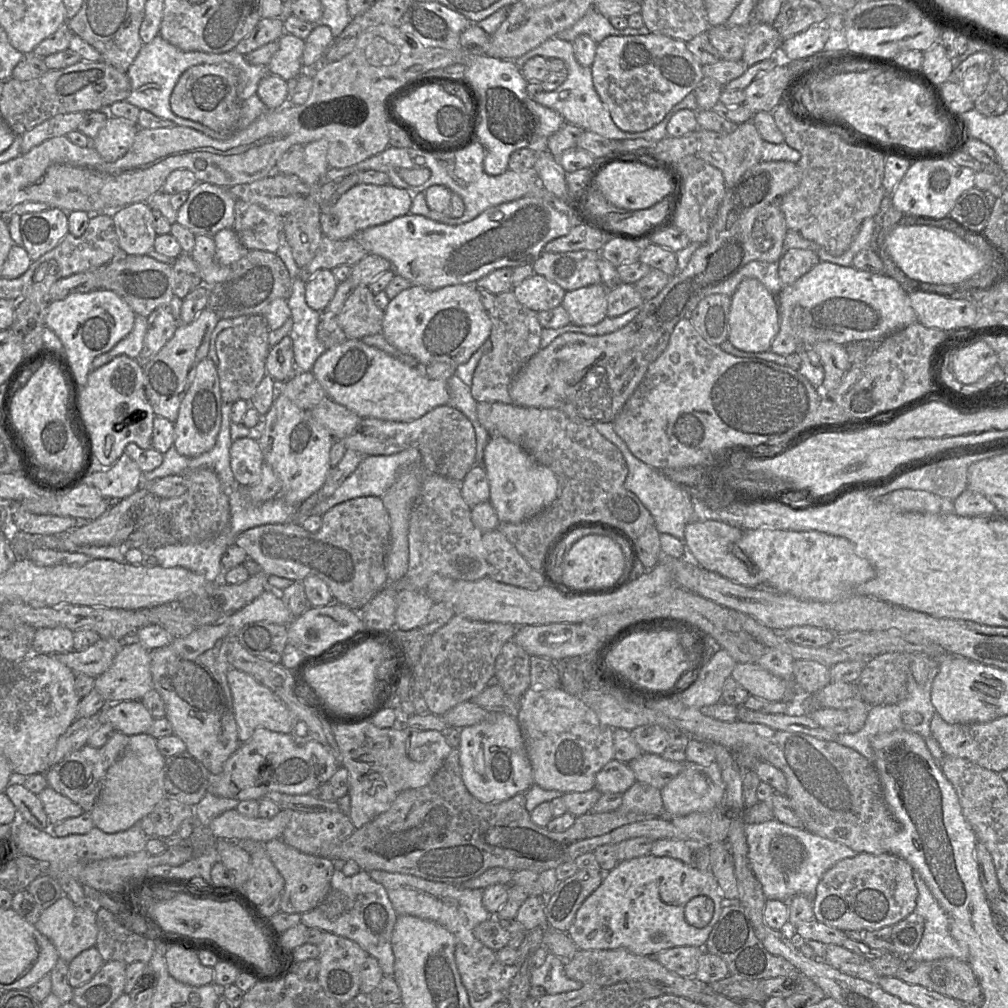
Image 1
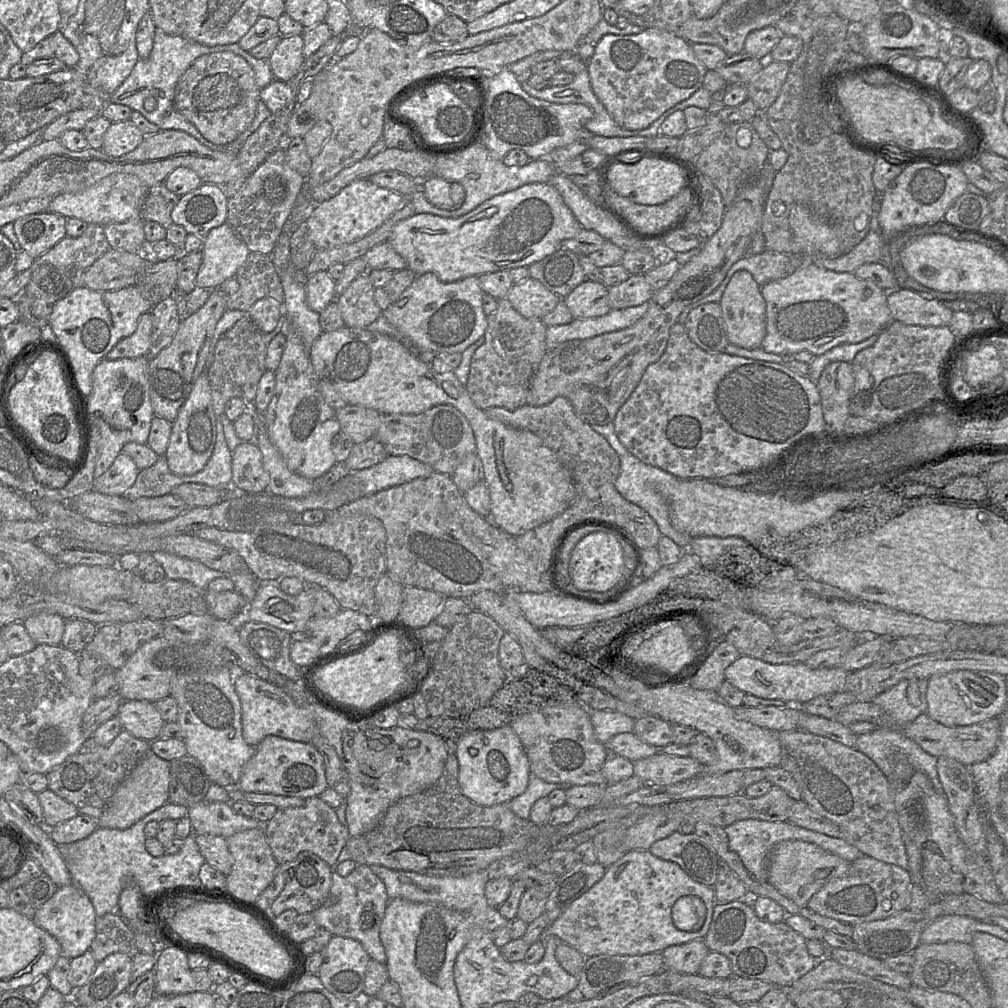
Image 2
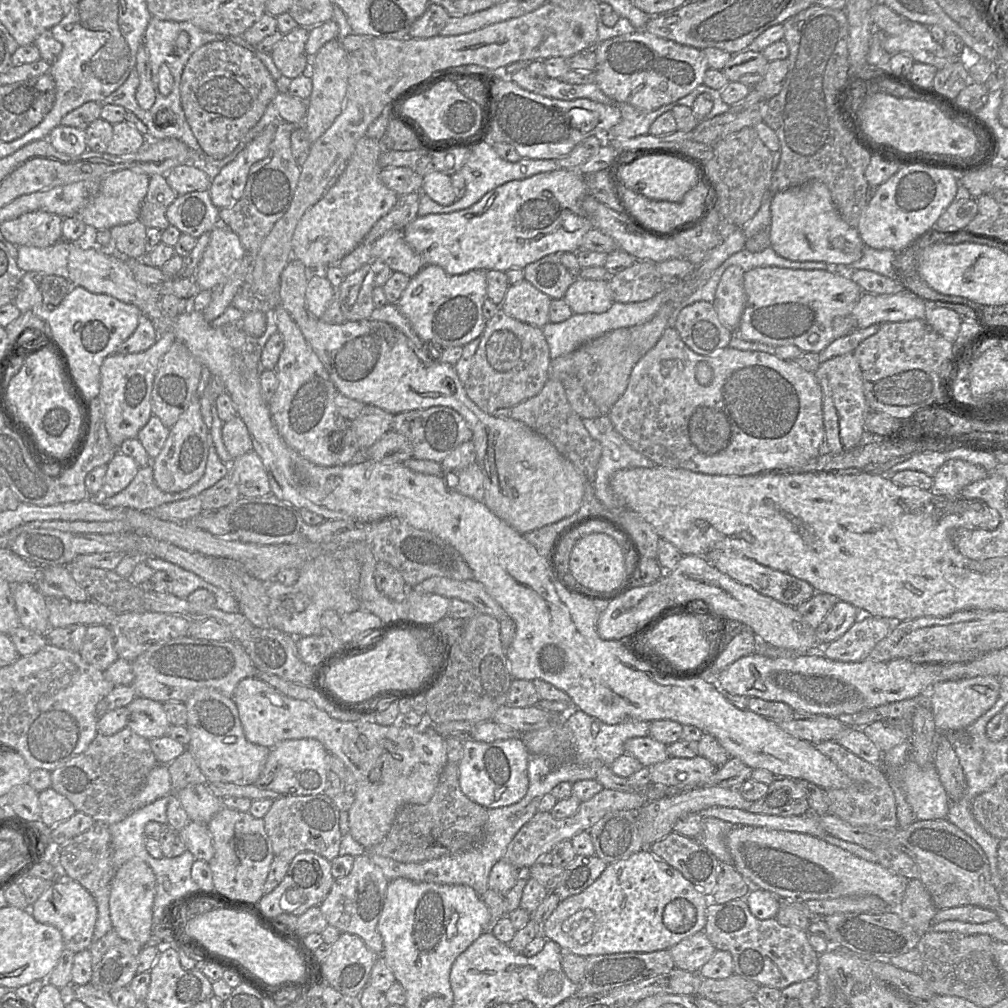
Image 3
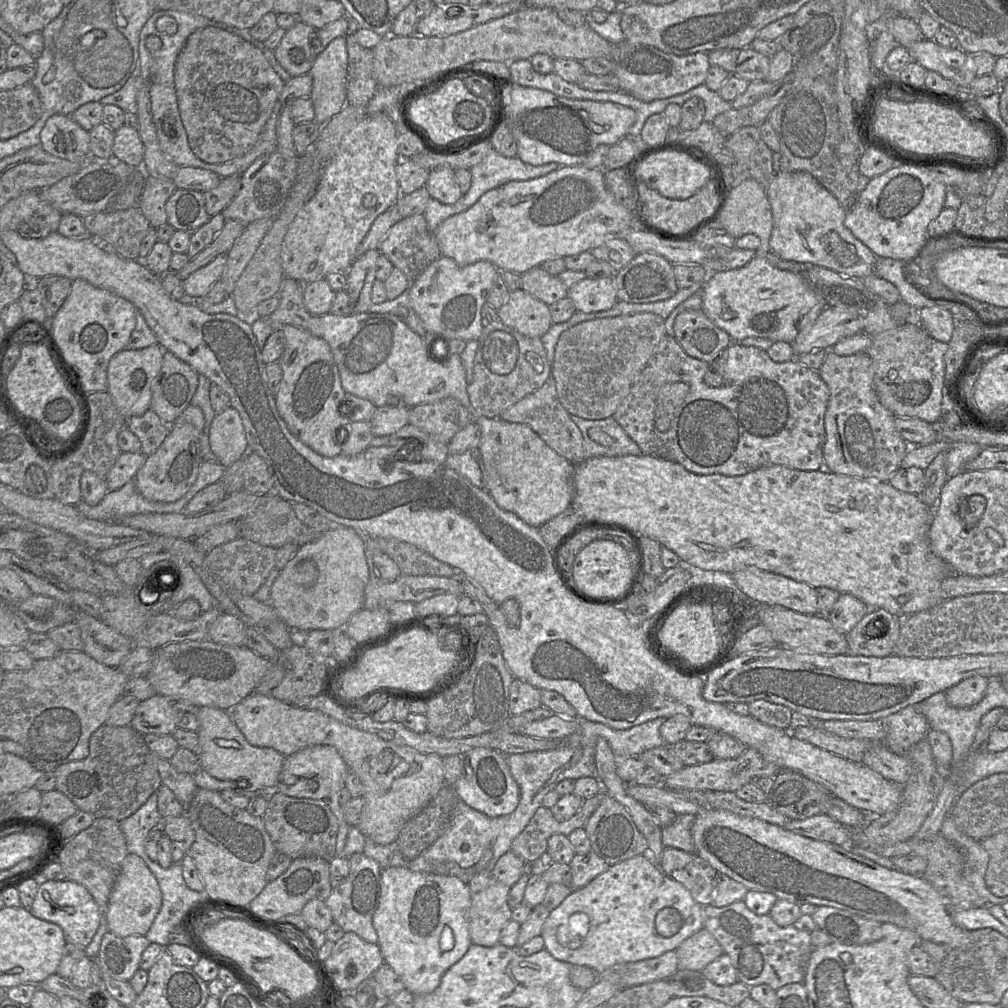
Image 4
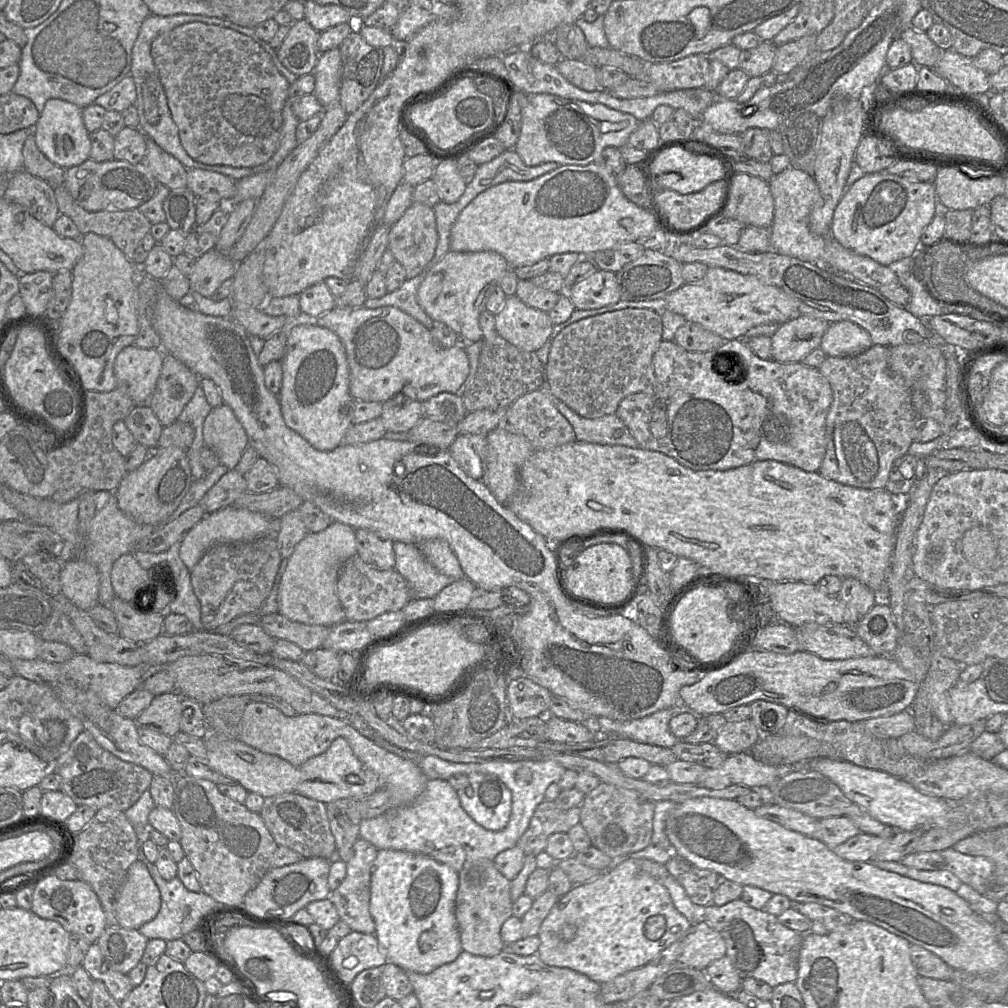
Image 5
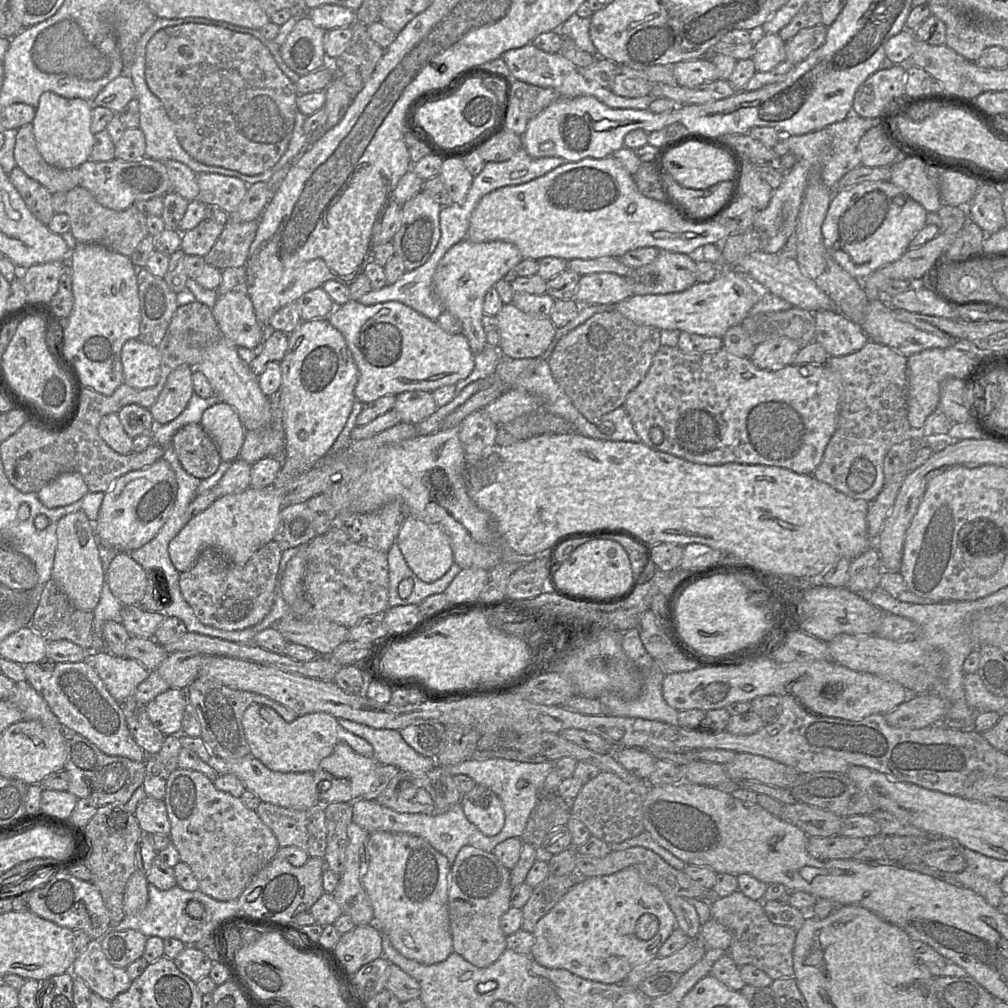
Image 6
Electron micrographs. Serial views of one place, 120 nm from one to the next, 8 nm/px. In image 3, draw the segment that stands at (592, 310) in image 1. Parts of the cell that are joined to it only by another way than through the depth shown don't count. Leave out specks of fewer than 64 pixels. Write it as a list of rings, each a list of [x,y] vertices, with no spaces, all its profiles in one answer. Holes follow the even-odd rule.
[[[575,277],[563,299],[575,314],[603,313],[608,311],[614,302],[608,280],[579,277]]]

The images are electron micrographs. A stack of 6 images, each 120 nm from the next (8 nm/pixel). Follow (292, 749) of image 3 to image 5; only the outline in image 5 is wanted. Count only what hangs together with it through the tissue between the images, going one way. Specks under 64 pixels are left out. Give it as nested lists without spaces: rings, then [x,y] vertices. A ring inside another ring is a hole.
[[[338,737],[324,753],[308,759],[299,767],[300,780],[295,792],[324,804],[343,798],[362,800],[364,799],[362,794],[364,769],[363,764],[355,756],[348,742],[344,738]],[[350,775],[359,776],[359,782],[352,783],[353,785],[349,784],[347,777]]]

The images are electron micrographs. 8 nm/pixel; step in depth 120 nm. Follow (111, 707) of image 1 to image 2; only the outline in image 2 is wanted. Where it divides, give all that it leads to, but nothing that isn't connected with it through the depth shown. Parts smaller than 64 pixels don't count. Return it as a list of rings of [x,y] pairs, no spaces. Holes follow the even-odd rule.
[[[146,700],[123,701],[116,716],[120,720],[122,730],[148,742],[159,738],[165,724],[155,704]]]

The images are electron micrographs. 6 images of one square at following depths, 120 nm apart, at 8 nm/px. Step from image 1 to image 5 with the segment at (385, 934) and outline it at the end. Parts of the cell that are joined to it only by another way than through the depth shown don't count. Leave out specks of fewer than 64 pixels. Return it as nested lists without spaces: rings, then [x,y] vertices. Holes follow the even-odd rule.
[[[359,837],[350,850],[344,880],[329,895],[329,899],[336,907],[340,920],[344,921],[351,931],[375,934],[375,923],[370,914],[370,881],[371,868],[377,852],[378,850],[371,843]]]

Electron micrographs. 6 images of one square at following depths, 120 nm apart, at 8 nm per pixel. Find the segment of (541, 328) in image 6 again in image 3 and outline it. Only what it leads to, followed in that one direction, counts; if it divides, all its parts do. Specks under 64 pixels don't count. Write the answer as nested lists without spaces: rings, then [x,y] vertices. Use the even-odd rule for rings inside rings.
[[[523,279],[508,287],[500,308],[518,321],[542,328],[549,322],[551,300],[548,295]]]

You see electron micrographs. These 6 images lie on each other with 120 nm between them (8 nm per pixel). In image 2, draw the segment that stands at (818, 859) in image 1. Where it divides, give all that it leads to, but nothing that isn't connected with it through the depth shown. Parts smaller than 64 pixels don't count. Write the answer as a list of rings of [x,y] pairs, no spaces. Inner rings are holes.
[[[756,819],[737,821],[724,828],[727,836],[729,847],[736,852],[745,868],[758,880],[767,881],[768,877],[768,858],[772,849],[784,841],[805,841],[813,843],[822,849],[835,854],[842,859],[853,862],[863,856],[863,854],[853,845],[843,839],[834,838],[814,832],[788,822],[768,822]]]

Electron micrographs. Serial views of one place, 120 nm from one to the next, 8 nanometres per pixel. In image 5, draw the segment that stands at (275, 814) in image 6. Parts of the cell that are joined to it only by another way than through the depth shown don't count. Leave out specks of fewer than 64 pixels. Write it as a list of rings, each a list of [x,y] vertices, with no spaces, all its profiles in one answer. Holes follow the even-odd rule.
[[[296,792],[284,793],[264,798],[259,814],[278,846],[288,847],[303,858],[333,860],[336,857],[335,839],[330,830],[326,804]]]

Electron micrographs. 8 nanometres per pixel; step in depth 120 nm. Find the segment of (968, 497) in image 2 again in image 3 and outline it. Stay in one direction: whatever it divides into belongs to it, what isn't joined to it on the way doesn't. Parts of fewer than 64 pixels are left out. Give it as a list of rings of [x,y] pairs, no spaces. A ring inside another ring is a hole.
[[[959,460],[946,461],[932,477],[931,492],[946,498],[958,498],[961,490],[976,481],[987,478],[989,472],[983,467]]]

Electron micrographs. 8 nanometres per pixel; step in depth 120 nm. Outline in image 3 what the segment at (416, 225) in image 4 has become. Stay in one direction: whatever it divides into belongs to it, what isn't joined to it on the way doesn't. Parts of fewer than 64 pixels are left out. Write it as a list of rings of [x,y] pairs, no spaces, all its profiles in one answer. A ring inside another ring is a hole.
[[[391,230],[372,245],[372,260],[383,260],[392,271],[401,272],[410,278],[425,265],[421,257],[407,244],[403,230]]]

